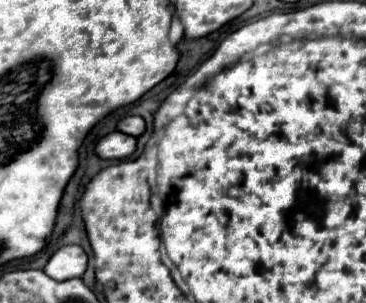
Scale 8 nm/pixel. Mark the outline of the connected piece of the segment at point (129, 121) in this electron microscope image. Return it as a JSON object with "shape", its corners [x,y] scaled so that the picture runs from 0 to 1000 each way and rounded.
{"shape":[[[344,383],[322,403],[322,429],[350,449],[383,449],[393,436],[393,396],[383,383]]]}

